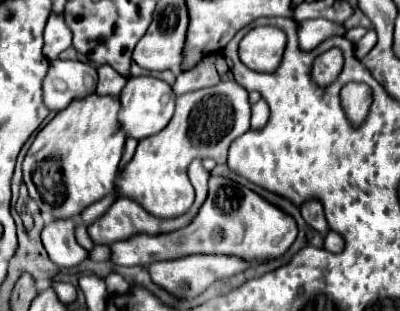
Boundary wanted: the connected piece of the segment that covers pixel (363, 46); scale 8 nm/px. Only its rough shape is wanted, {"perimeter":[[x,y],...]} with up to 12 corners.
{"perimeter":[[369,29],[356,44],[355,56],[363,58],[375,46],[377,34]]}

